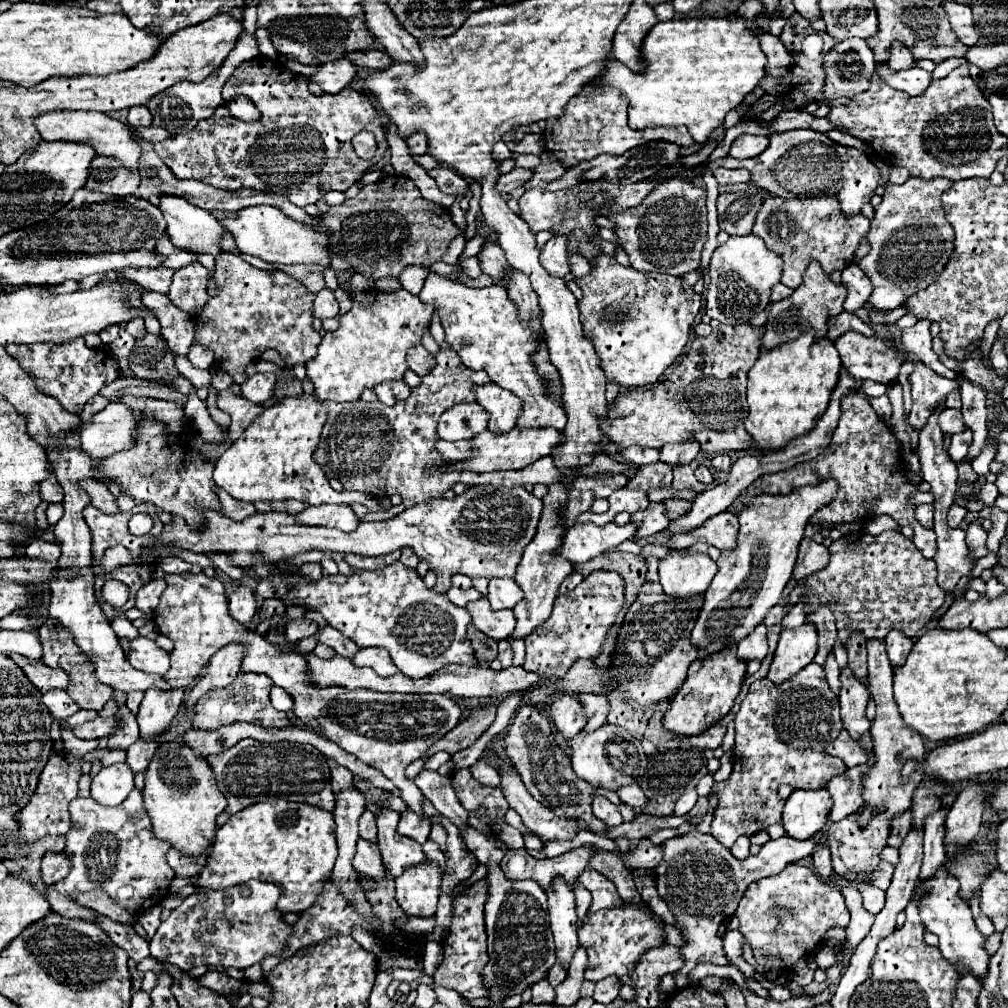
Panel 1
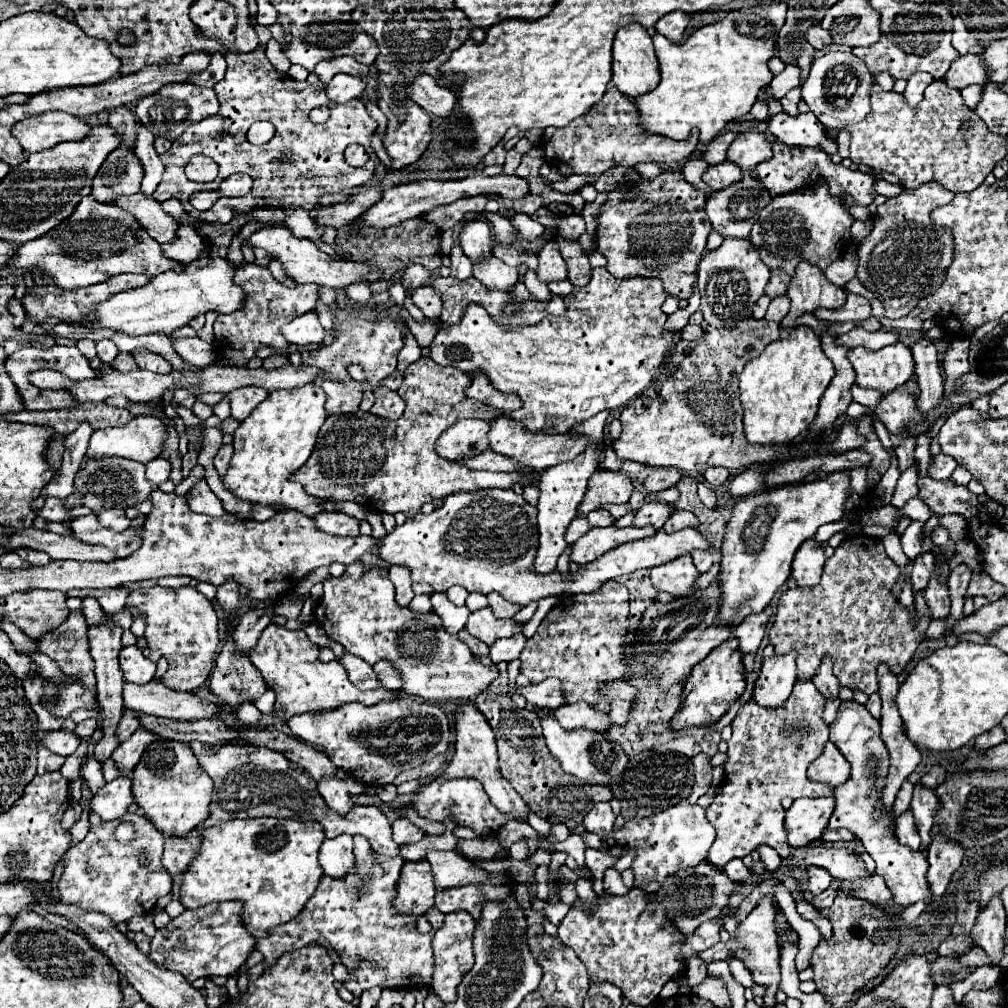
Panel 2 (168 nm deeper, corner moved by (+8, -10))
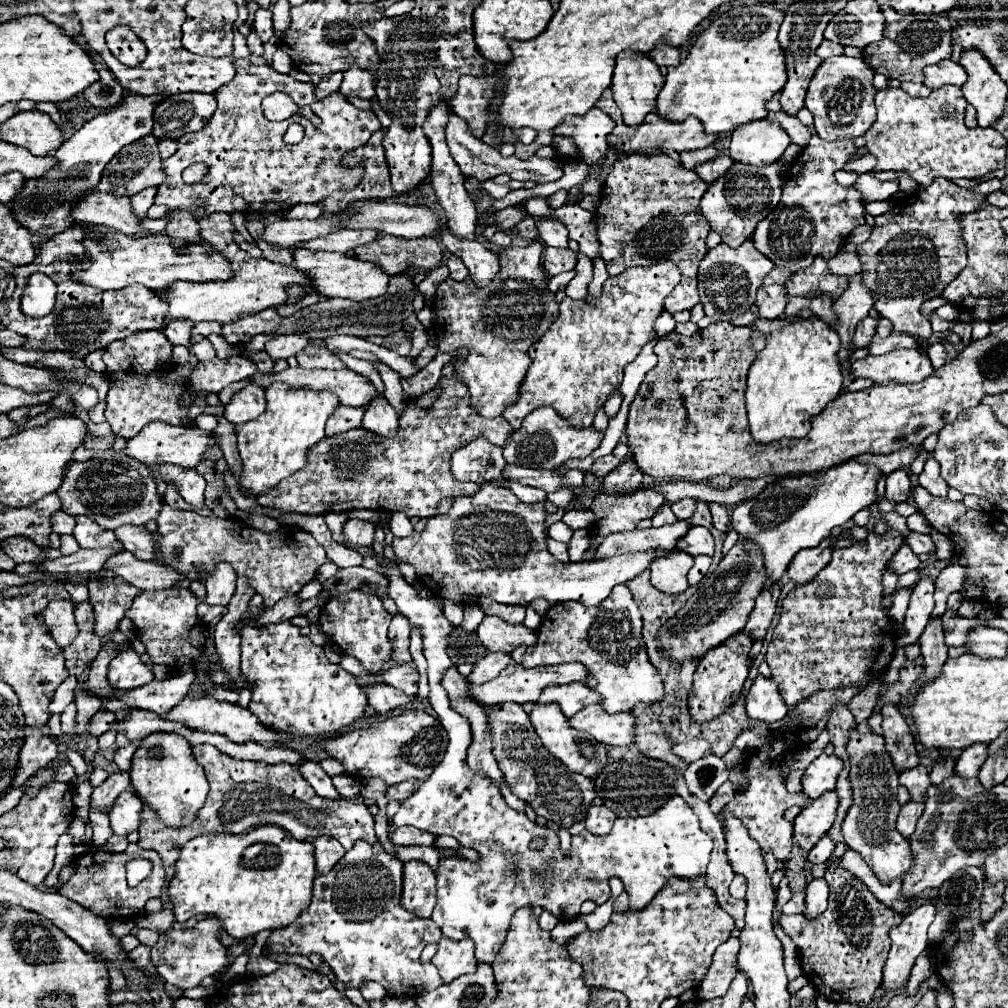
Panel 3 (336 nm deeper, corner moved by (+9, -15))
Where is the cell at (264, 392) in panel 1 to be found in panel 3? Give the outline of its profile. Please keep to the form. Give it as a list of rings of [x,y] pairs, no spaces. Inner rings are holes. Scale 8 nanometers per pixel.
[[[248,384],[240,392],[236,392],[232,400],[226,404],[224,418],[232,424],[244,424],[256,420],[264,412],[264,408],[264,388],[258,384]]]

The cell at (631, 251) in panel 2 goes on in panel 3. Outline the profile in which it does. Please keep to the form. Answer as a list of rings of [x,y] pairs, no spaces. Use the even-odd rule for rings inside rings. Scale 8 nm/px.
[[[636,152],[628,154],[614,162],[604,190],[602,202],[596,210],[596,228],[600,240],[600,258],[606,262],[606,270],[610,276],[618,276],[632,266],[650,266],[660,260],[674,260],[682,270],[682,280],[671,294],[664,300],[664,310],[674,314],[680,310],[690,310],[694,304],[700,302],[696,290],[696,272],[700,260],[706,256],[706,236],[710,232],[708,220],[698,214],[700,212],[700,198],[706,192],[706,182],[694,172],[684,168],[678,160],[662,154],[662,152]]]

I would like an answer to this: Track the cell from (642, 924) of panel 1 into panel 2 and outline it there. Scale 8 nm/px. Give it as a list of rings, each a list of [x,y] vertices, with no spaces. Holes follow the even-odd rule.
[[[633,887],[627,895],[621,895],[621,897],[603,893],[599,903],[601,907],[595,915],[587,915],[581,909],[573,907],[559,925],[559,939],[563,945],[571,947],[577,953],[577,957],[585,963],[591,983],[603,983],[603,981],[613,983],[623,991],[629,1003],[635,1003],[635,1005],[651,1005],[669,979],[675,979],[685,973],[687,957],[697,955],[719,941],[719,919],[715,919],[715,923],[703,923],[703,927],[697,929],[695,937],[685,939],[683,935],[679,935],[677,927],[667,919],[661,903],[655,899],[647,901],[643,889]]]

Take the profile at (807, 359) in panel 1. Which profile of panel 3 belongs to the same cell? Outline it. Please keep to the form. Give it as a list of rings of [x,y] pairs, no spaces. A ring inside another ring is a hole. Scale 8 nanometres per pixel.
[[[816,316],[790,322],[766,338],[764,350],[758,354],[758,358],[750,366],[748,388],[746,388],[750,432],[758,444],[770,444],[782,438],[804,438],[810,432],[810,420],[818,416],[826,408],[826,404],[832,402],[842,392],[844,376],[840,370],[838,350],[840,350],[838,332]]]

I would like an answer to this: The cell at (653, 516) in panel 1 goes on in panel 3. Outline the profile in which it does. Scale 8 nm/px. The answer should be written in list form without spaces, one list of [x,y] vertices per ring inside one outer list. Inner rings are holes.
[[[662,504],[662,506],[658,508],[658,512],[654,514],[654,518],[652,518],[652,524],[654,524],[654,526],[674,524],[674,522],[676,522],[676,516],[674,516],[674,512],[672,512],[670,504]]]

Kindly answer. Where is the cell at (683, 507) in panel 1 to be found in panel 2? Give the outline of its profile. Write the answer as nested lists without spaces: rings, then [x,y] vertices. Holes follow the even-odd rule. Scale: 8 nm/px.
[[[673,511],[673,515],[667,519],[667,523],[663,525],[665,533],[675,533],[679,529],[687,529],[687,527],[697,527],[699,519],[691,513],[691,511]]]

